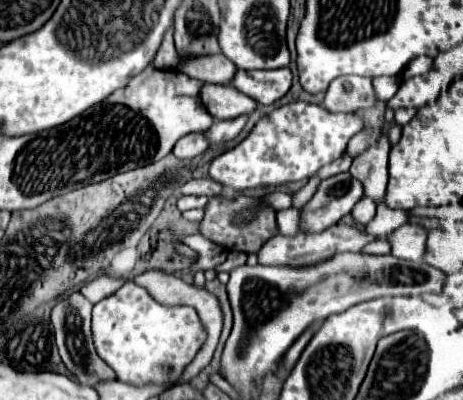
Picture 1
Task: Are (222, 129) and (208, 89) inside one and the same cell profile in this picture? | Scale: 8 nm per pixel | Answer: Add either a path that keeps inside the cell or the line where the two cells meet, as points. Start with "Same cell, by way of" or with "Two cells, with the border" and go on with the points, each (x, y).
Two cells, with the border (214, 121), (230, 120), (237, 118), (237, 116), (242, 116), (245, 114), (248, 115)

